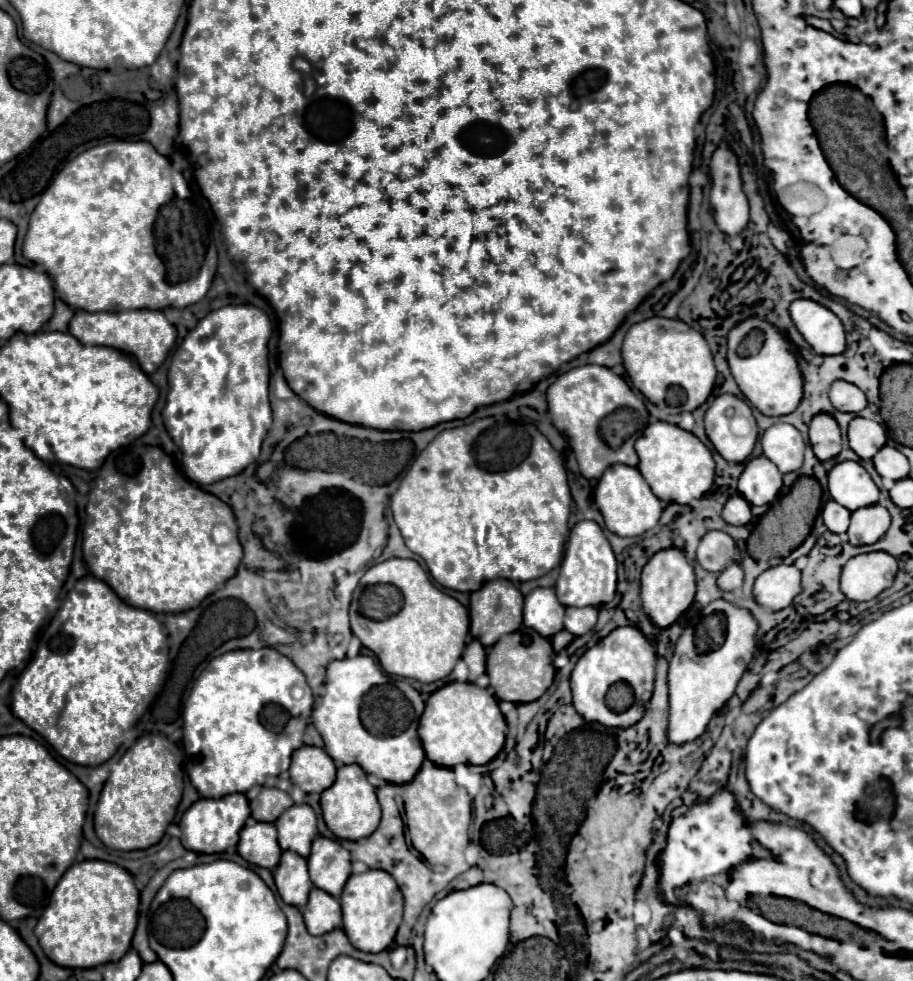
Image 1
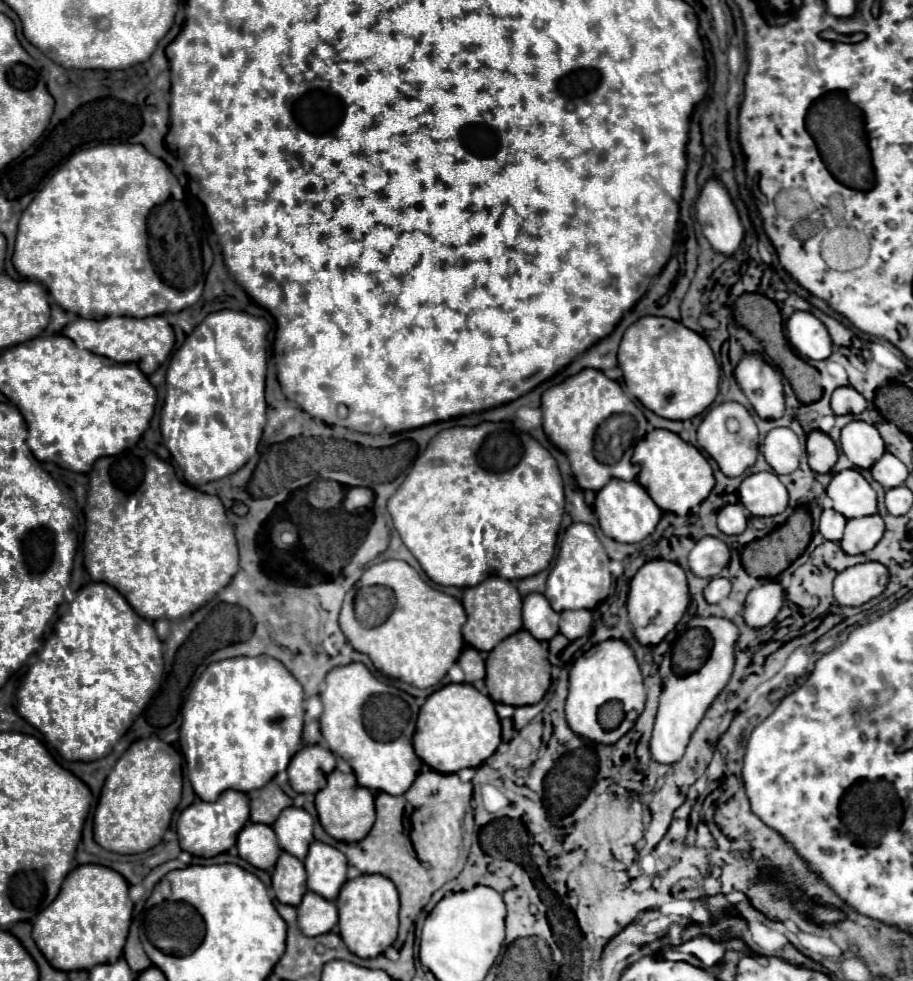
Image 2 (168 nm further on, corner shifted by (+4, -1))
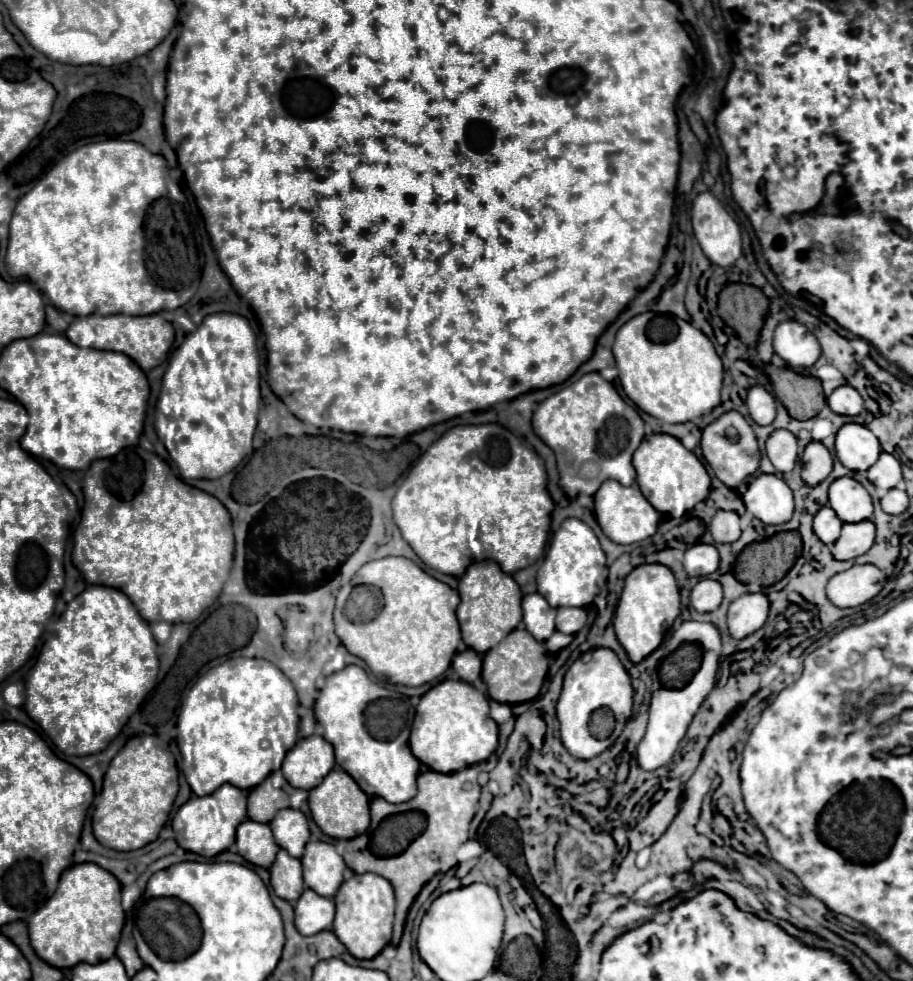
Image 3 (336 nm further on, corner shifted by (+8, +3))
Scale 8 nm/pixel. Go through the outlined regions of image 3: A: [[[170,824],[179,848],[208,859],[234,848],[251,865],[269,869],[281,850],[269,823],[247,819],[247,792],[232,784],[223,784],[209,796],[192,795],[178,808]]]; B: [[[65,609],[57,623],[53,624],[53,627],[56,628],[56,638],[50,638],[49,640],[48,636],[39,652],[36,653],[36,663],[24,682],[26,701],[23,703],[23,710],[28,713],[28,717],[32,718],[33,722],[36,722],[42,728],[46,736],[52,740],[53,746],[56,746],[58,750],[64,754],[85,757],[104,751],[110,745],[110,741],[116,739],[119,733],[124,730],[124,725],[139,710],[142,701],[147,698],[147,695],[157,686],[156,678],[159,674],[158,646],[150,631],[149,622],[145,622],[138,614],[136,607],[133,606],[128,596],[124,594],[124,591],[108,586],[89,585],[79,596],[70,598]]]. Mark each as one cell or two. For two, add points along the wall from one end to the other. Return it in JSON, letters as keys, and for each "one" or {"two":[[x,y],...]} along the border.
{"A":{"two":[[247,819],[236,828],[233,847]]},"B":"one"}

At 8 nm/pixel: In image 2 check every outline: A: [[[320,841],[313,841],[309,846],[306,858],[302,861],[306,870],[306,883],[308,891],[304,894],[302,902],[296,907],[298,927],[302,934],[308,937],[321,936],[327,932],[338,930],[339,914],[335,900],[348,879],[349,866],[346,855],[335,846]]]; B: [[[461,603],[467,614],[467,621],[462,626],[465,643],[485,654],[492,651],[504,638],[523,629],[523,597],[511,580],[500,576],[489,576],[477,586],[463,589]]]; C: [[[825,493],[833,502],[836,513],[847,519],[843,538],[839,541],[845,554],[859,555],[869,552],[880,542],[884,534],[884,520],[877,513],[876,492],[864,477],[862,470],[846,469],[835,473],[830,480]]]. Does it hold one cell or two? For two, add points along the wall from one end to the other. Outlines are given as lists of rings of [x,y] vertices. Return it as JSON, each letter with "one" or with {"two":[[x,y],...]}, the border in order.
{"A":{"two":[[308,891],[314,891],[322,897],[334,901]]},"B":"one","C":{"two":[[877,513],[862,516],[847,519]]}}

